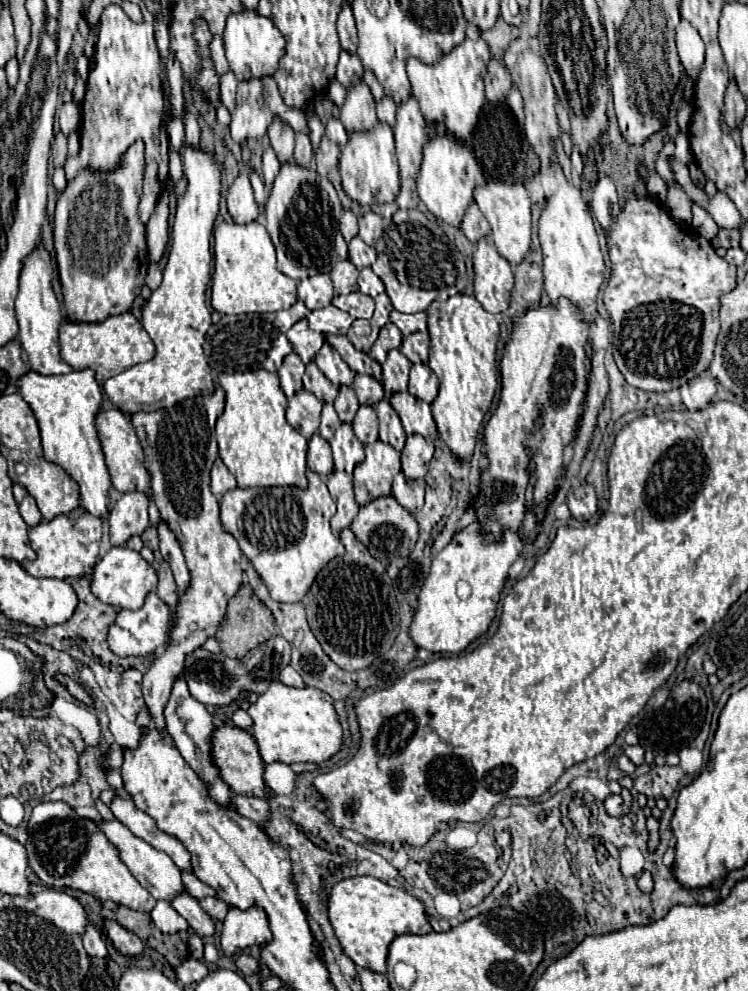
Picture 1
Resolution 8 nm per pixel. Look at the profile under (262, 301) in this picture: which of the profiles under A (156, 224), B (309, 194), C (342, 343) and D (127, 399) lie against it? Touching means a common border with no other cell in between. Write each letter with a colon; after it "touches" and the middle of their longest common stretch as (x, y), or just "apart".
A: apart
B: touches (275, 252)
C: apart
D: touches (211, 269)

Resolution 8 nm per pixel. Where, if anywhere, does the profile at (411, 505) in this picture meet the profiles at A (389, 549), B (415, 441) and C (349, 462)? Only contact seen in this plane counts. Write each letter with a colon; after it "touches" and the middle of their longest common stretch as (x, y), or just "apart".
A: touches (402, 505)
B: touches (409, 477)
C: apart

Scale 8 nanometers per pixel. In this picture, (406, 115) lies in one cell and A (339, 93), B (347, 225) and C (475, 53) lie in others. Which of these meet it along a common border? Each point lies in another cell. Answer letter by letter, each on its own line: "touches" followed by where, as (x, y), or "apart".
A: apart
B: apart
C: touches (419, 108)

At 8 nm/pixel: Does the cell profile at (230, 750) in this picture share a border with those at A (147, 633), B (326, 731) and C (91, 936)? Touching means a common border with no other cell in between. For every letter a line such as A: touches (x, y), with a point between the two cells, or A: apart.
A: apart
B: touches (257, 747)
C: apart

